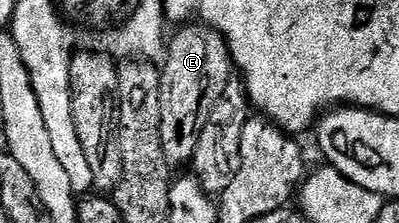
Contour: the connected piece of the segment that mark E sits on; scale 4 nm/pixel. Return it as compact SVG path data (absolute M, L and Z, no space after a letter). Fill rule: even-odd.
M183 24L178 27L175 39L170 39L165 50L165 61L159 76L159 103L161 104L161 148L165 152L165 160L172 167L179 168L192 161L197 152L197 140L201 140L201 131L205 128L205 120L209 120L209 112L213 112L213 104L221 100L221 92L225 92L225 84L233 80L233 63L231 50L227 42L211 27L202 24Z

